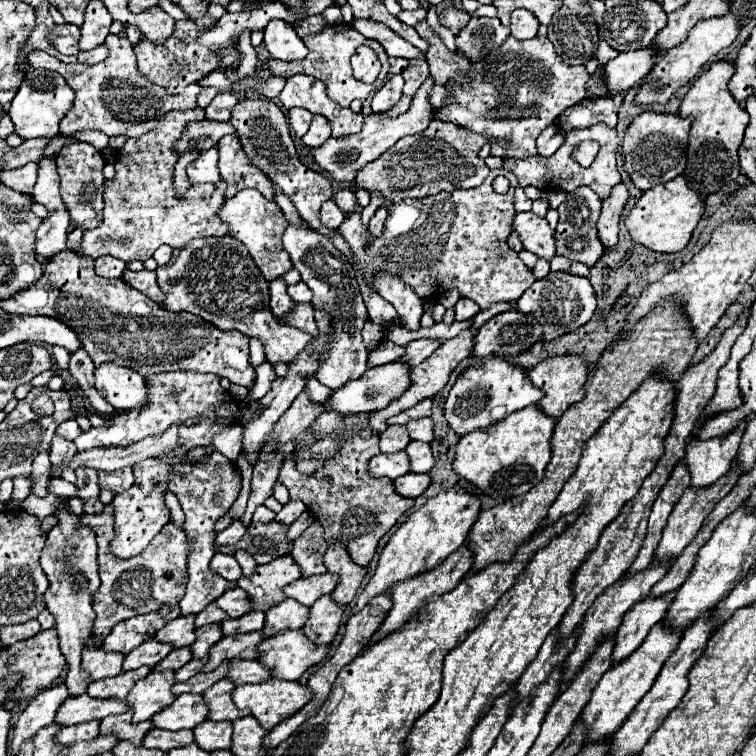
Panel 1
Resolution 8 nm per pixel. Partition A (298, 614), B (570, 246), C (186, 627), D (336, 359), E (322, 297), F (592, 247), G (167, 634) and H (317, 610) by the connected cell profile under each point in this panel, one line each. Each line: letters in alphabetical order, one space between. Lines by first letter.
A
B F
C G
D E
H

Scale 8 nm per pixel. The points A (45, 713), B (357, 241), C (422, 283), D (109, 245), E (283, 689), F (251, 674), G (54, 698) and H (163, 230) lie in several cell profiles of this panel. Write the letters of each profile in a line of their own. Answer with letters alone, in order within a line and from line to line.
A G
B C
D H
E
F

